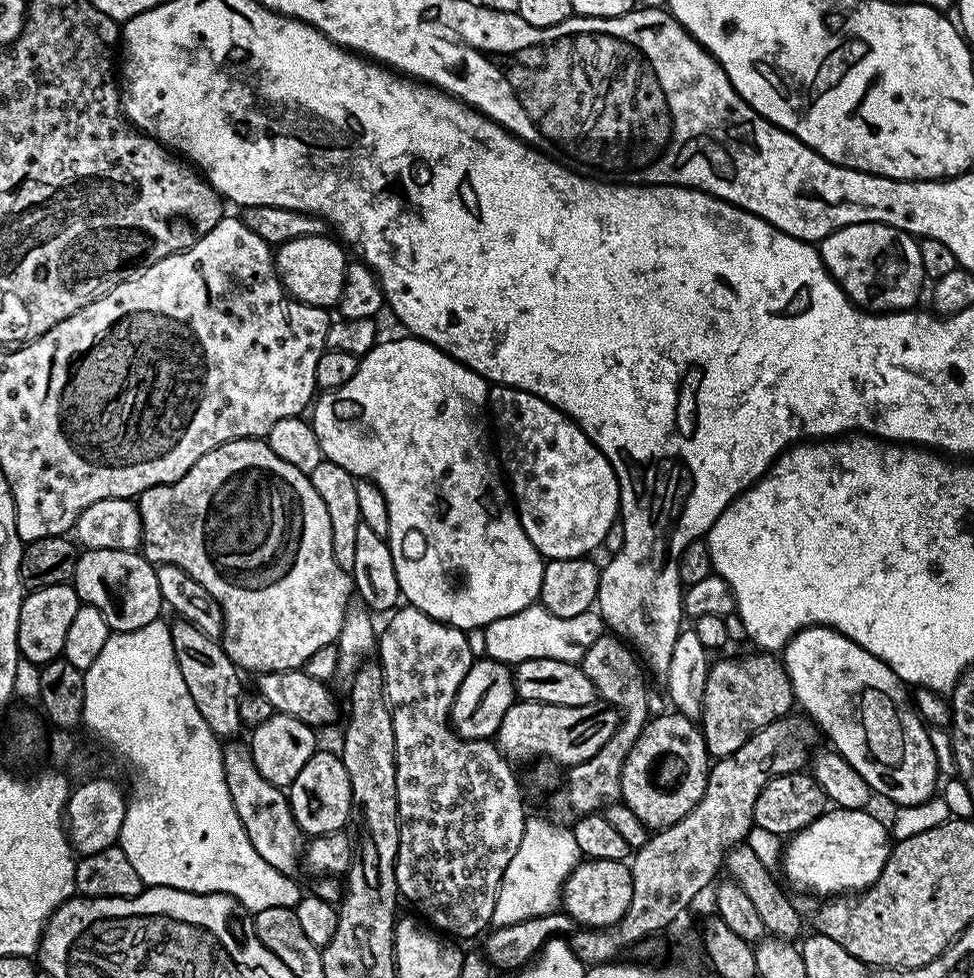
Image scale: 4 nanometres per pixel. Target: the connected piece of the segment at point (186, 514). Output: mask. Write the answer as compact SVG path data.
M235 439L226 442L222 446L218 446L214 450L210 450L210 454L202 454L202 458L198 458L198 462L194 462L194 466L190 466L190 470L186 470L186 474L182 474L182 478L178 478L173 484L159 484L158 486L148 488L140 493L138 505L141 514L142 554L157 566L161 564L173 564L182 570L186 570L186 574L190 574L190 578L194 578L194 582L198 582L198 586L204 587L206 594L210 594L210 598L214 598L214 602L218 602L218 606L222 606L222 610L224 611L224 634L222 643L226 654L236 663L237 668L243 670L245 673L252 672L251 674L259 674L261 672L285 672L286 670L294 670L295 668L303 669L304 664L317 650L322 650L322 646L335 644L336 641L340 639L344 614L354 596L354 585L350 573L346 570L342 570L342 566L338 566L338 562L334 562L334 542L330 538L330 514L326 514L326 502L322 502L322 498L318 498L318 490L314 490L311 475L302 470L298 470L298 466L290 466L290 462L282 462L282 458L278 458L278 454L274 454L274 450L270 450L270 446L263 439Z

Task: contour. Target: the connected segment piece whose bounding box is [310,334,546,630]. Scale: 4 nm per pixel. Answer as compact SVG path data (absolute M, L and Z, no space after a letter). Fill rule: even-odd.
M404 334L401 337L401 340L381 339L370 351L361 356L358 370L354 378L346 382L346 386L338 386L338 390L320 392L310 408L310 423L318 438L318 446L324 459L342 466L342 470L346 470L354 477L374 482L374 486L382 490L386 498L386 510L390 510L390 530L386 539L390 546L390 554L394 554L394 570L398 574L401 597L411 607L422 610L430 618L440 620L451 628L483 630L490 622L506 618L510 614L518 614L518 610L526 610L531 604L539 601L546 560L532 545L530 538L526 538L526 530L522 530L522 522L516 512L516 505L510 495L510 488L506 483L506 476L497 453L493 449L492 453L484 445L489 381L455 360L450 354L438 350L430 342L417 340L411 334Z

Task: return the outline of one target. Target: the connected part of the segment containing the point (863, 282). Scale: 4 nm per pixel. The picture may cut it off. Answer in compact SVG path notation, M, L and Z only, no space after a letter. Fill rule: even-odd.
M862 222L834 230L825 240L819 241L818 247L826 270L857 308L870 312L903 312L917 307L916 299L919 298L924 284L926 288L922 254L917 237L894 226L878 222Z

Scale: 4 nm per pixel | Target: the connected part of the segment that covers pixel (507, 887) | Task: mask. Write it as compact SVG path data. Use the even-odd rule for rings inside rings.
M548 818L525 819L522 842L518 842L518 850L514 850L514 858L510 858L510 866L506 866L498 886L491 927L514 926L514 922L526 922L553 911L561 903L566 878L581 860L571 827Z

